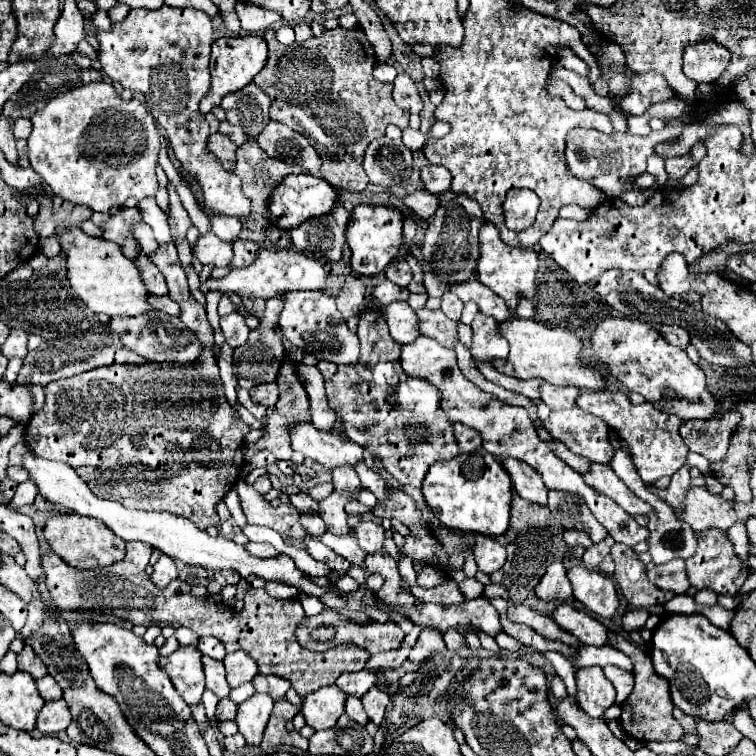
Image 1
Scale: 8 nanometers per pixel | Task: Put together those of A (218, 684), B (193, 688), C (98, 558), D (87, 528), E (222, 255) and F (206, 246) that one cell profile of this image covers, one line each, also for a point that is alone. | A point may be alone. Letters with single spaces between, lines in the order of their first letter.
A
B
C D
E F

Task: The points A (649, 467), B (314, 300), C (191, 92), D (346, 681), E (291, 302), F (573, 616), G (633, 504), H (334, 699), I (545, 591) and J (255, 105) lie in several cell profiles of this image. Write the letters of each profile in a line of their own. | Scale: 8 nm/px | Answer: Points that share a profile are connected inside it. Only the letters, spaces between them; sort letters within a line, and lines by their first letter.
A
B E
C
D
F
G
H
I
J

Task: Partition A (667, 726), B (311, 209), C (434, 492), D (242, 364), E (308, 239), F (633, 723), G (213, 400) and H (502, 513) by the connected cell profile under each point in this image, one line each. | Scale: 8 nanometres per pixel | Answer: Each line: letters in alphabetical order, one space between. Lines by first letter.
A F
B
C H
D
E
G

